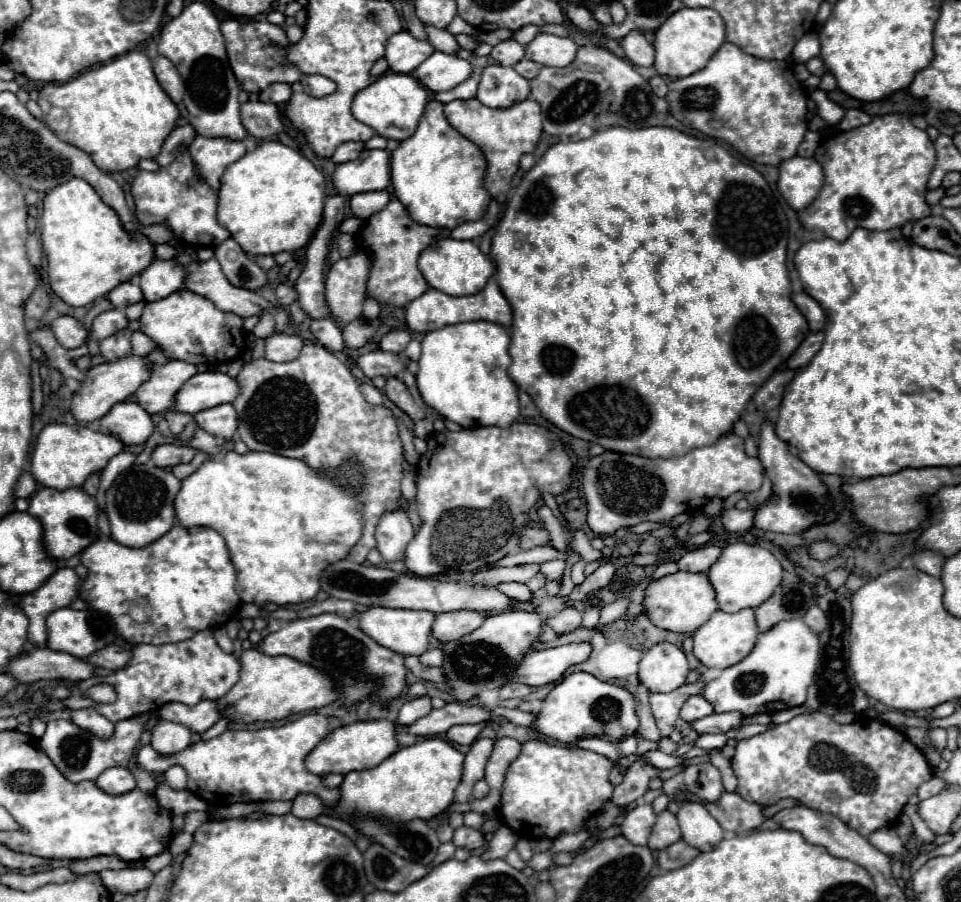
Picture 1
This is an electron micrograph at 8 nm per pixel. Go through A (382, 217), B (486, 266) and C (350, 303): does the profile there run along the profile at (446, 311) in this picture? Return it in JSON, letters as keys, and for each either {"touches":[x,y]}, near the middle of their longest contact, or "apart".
{"A":{"touches":[416,297]},"B":{"touches":[462,295]},"C":"apart"}

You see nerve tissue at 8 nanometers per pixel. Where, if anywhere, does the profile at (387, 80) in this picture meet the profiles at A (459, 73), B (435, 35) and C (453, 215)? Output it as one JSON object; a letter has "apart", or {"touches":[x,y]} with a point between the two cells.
{"A":{"touches":[422,83]},"B":"apart","C":{"touches":[419,121]}}

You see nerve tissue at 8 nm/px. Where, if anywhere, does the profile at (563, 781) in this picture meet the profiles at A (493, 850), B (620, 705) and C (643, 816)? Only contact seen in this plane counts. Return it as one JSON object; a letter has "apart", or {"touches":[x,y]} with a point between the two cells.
{"A":{"touches":[510,829]},"B":{"touches":[557,742]},"C":"apart"}

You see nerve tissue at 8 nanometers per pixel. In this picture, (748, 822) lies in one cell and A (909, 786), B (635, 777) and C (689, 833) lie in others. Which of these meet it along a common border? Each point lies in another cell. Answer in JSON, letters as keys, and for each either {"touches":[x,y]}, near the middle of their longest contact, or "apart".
{"A":{"touches":[749,800]},"B":"apart","C":{"touches":[715,819]}}

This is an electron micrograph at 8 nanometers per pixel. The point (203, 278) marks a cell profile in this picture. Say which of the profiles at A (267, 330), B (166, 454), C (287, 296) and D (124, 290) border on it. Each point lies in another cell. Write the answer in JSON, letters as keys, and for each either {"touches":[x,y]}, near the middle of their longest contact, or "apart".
{"A":{"touches":[272,316]},"B":"apart","C":{"touches":[279,304]},"D":"apart"}

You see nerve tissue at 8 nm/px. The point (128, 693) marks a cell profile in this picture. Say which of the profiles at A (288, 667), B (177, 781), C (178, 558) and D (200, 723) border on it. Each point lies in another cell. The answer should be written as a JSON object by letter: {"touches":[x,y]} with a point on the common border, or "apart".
{"A":{"touches":[236,681]},"B":"apart","C":{"touches":[170,642]},"D":{"touches":[186,704]}}

